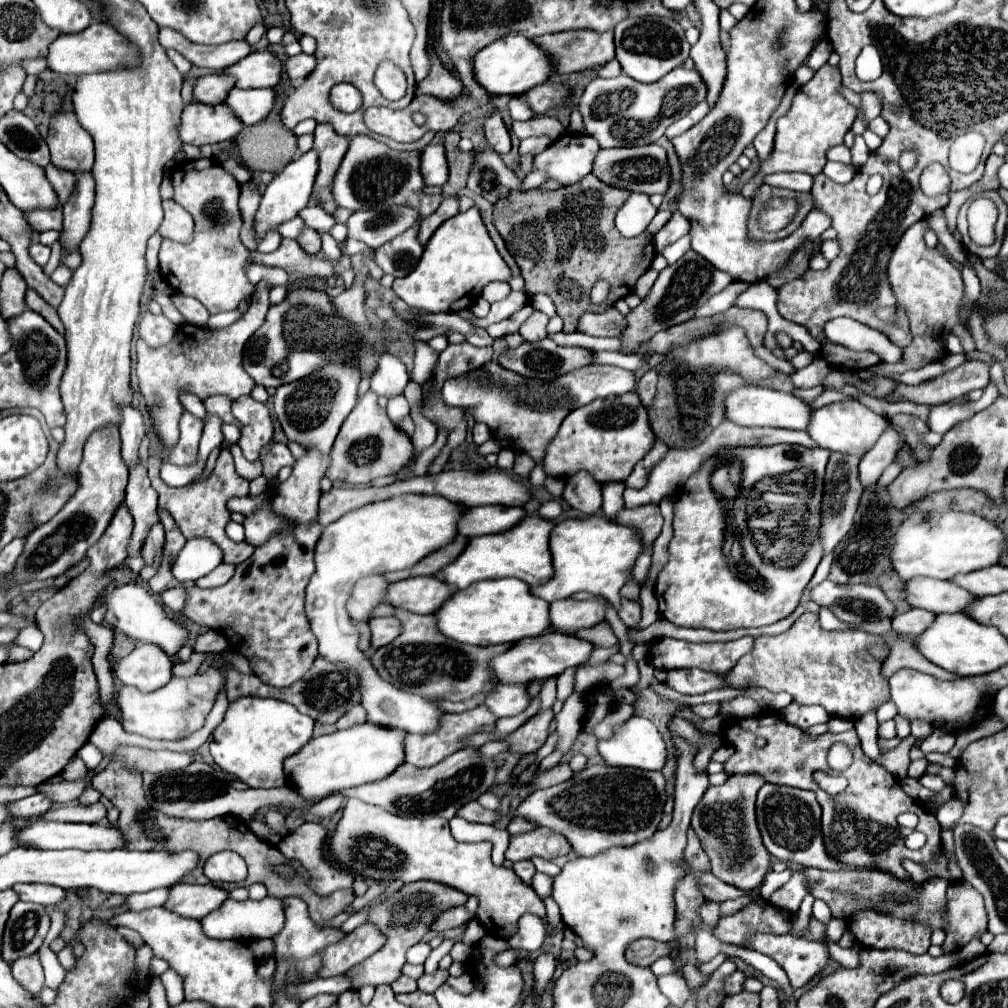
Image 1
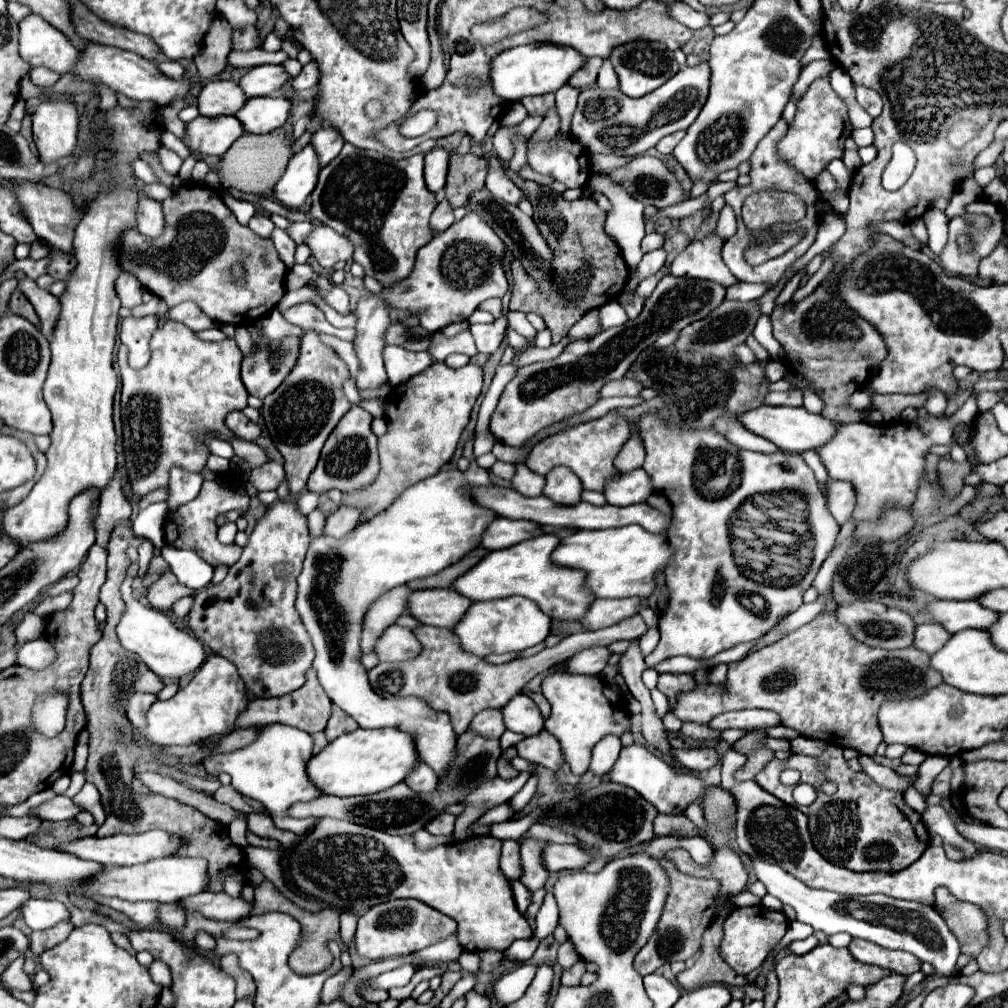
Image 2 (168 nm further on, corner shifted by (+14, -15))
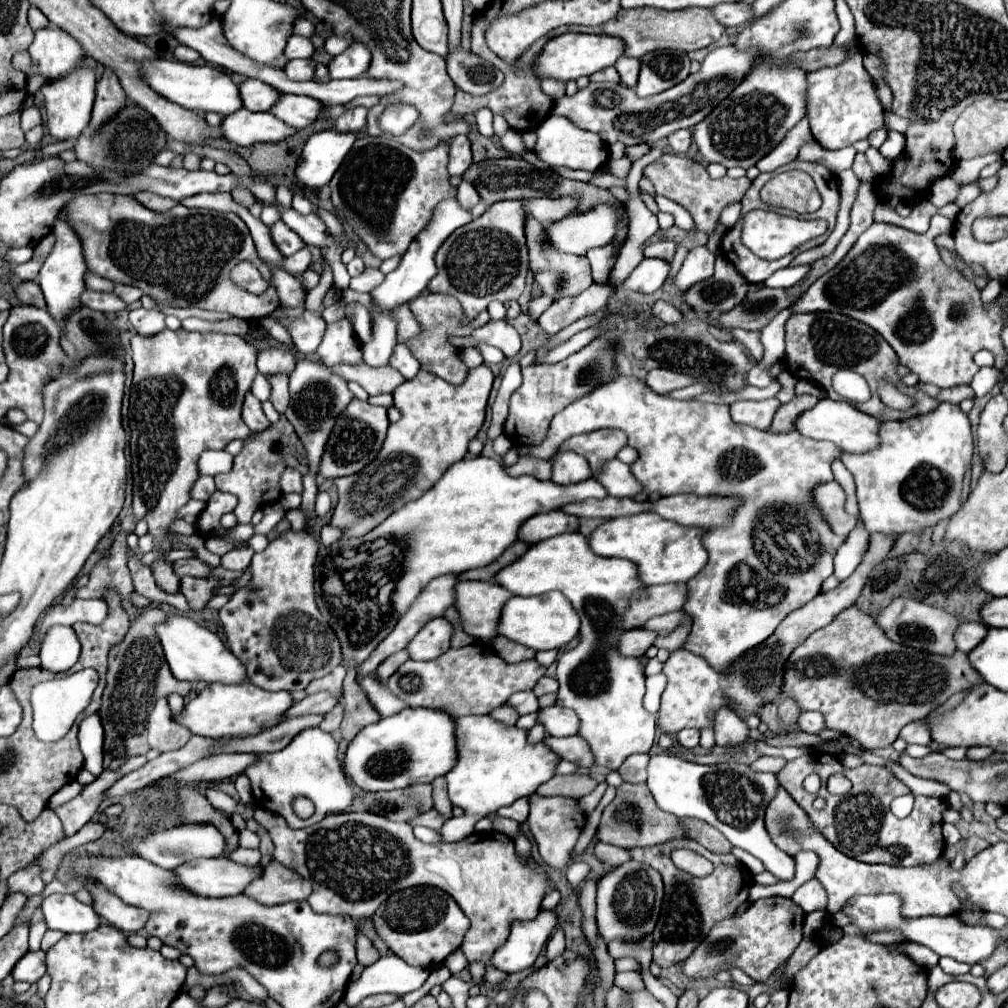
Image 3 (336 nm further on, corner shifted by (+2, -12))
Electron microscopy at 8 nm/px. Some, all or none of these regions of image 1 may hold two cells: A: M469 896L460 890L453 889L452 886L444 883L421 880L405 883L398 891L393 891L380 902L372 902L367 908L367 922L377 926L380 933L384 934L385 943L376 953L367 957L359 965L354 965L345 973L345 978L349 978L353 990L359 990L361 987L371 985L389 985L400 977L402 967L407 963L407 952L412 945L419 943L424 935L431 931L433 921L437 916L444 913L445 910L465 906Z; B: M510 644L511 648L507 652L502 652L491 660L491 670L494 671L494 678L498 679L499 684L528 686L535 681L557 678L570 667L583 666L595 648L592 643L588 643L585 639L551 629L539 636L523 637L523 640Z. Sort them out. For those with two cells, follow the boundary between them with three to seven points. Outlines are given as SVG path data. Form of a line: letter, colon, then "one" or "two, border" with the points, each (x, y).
A: one
B: one

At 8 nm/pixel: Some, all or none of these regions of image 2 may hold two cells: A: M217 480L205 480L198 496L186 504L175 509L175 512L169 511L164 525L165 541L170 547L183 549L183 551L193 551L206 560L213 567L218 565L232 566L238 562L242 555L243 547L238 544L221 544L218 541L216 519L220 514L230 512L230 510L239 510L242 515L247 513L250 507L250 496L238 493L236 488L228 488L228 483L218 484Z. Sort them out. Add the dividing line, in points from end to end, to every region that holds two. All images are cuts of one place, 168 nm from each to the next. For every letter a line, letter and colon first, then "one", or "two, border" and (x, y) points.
A: one

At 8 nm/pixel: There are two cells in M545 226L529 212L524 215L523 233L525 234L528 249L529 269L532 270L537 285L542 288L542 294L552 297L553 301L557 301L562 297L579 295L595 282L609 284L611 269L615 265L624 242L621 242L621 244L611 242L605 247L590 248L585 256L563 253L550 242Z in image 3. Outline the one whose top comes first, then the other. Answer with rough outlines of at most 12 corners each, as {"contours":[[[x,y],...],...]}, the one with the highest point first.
{"contours":[[[529,212],[523,233],[542,294],[557,301],[595,283],[589,259],[563,253]],[[623,246],[587,250],[593,281],[609,284]]]}

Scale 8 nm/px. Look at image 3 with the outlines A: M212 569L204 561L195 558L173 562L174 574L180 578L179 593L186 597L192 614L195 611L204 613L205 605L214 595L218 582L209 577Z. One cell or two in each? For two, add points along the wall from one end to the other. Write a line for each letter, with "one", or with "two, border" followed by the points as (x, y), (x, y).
A: two, border (209, 577), (184, 575), (180, 578)

